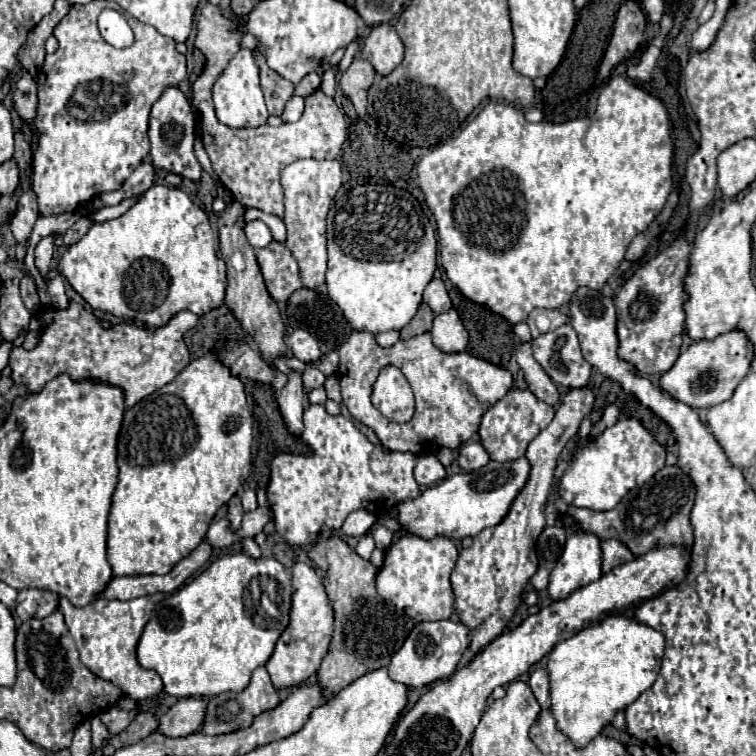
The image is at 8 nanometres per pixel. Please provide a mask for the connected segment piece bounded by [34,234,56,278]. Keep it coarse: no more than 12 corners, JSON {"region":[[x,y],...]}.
{"region":[[56,234],[42,238],[34,250],[36,268],[46,278]]}

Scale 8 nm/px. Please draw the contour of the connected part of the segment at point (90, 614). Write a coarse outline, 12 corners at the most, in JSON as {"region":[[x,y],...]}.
{"region":[[162,594],[58,612],[82,664],[134,700],[162,680],[136,644]]}

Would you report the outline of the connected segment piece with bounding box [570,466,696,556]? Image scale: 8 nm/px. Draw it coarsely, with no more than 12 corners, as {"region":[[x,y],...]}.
{"region":[[664,466],[606,512],[570,508],[634,556],[694,542],[696,486]]}

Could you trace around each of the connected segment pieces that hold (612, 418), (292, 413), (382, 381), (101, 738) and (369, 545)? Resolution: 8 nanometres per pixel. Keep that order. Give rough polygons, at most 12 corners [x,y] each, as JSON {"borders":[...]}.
{"borders":[[[608,404],[602,420],[594,424],[592,436],[602,432],[606,426],[614,426],[620,418],[620,408]],[[292,370],[278,406],[292,434],[302,432],[302,372]],[[394,366],[380,372],[371,400],[388,420],[410,420],[414,394]],[[98,716],[92,724],[92,746],[100,746],[110,738],[108,728]],[[370,534],[362,536],[356,554],[370,560],[374,540]]]}

